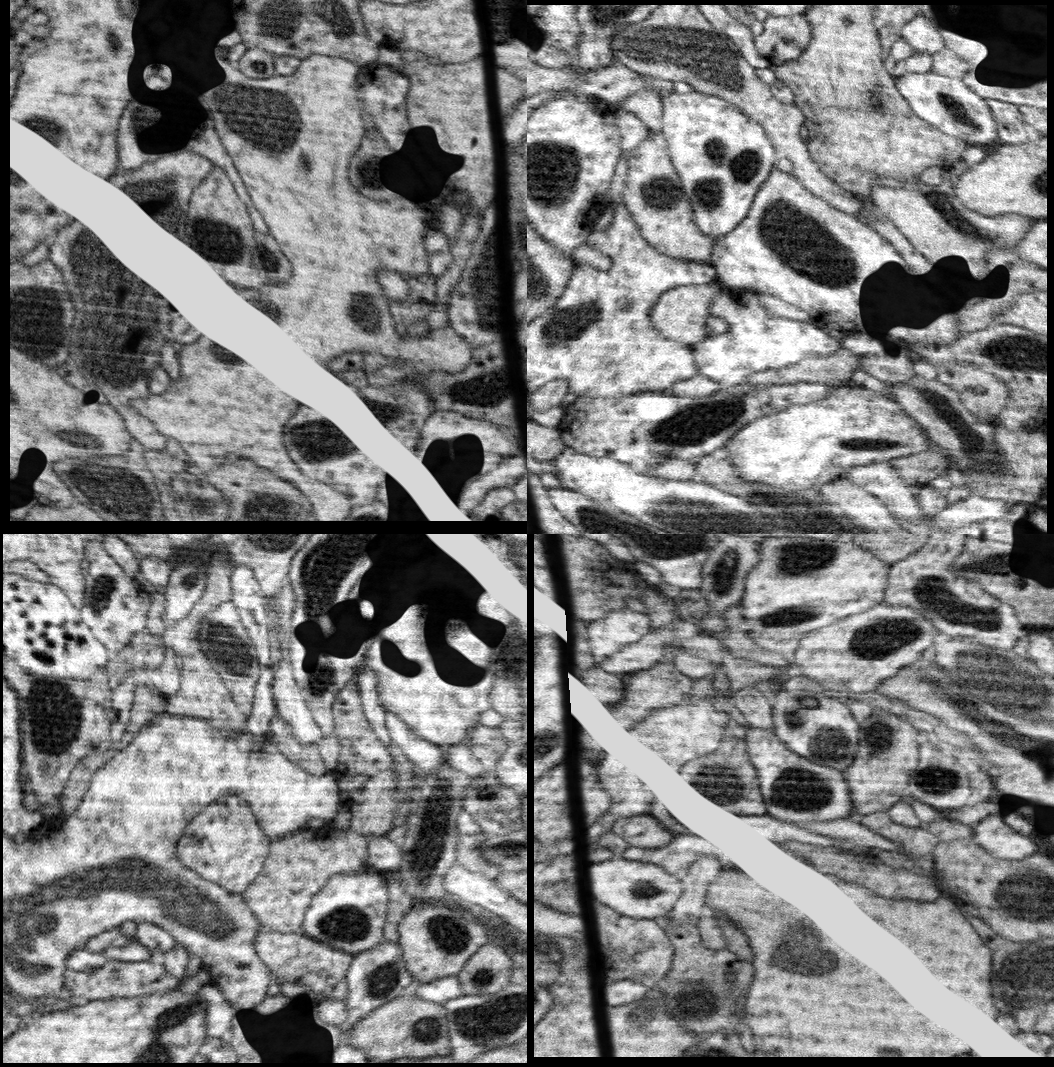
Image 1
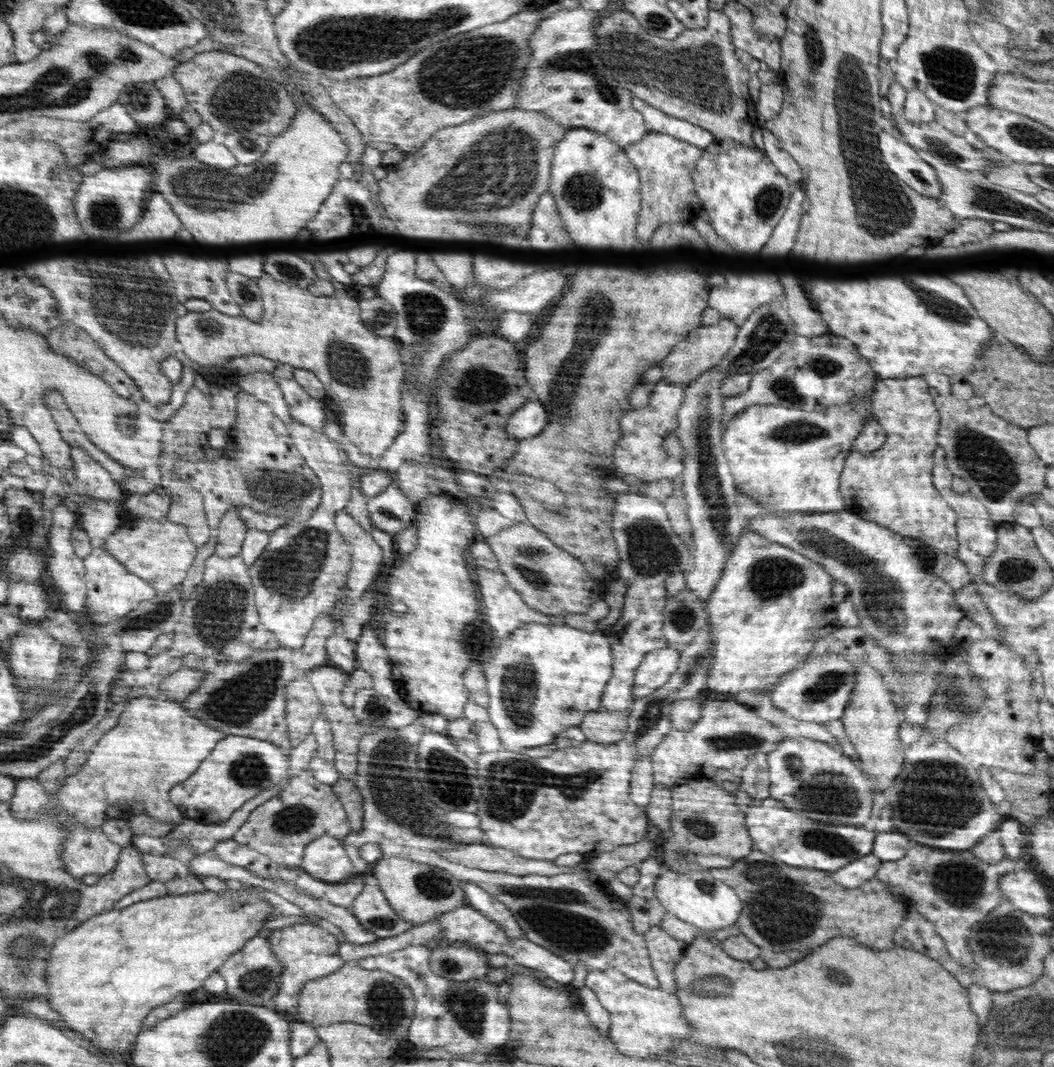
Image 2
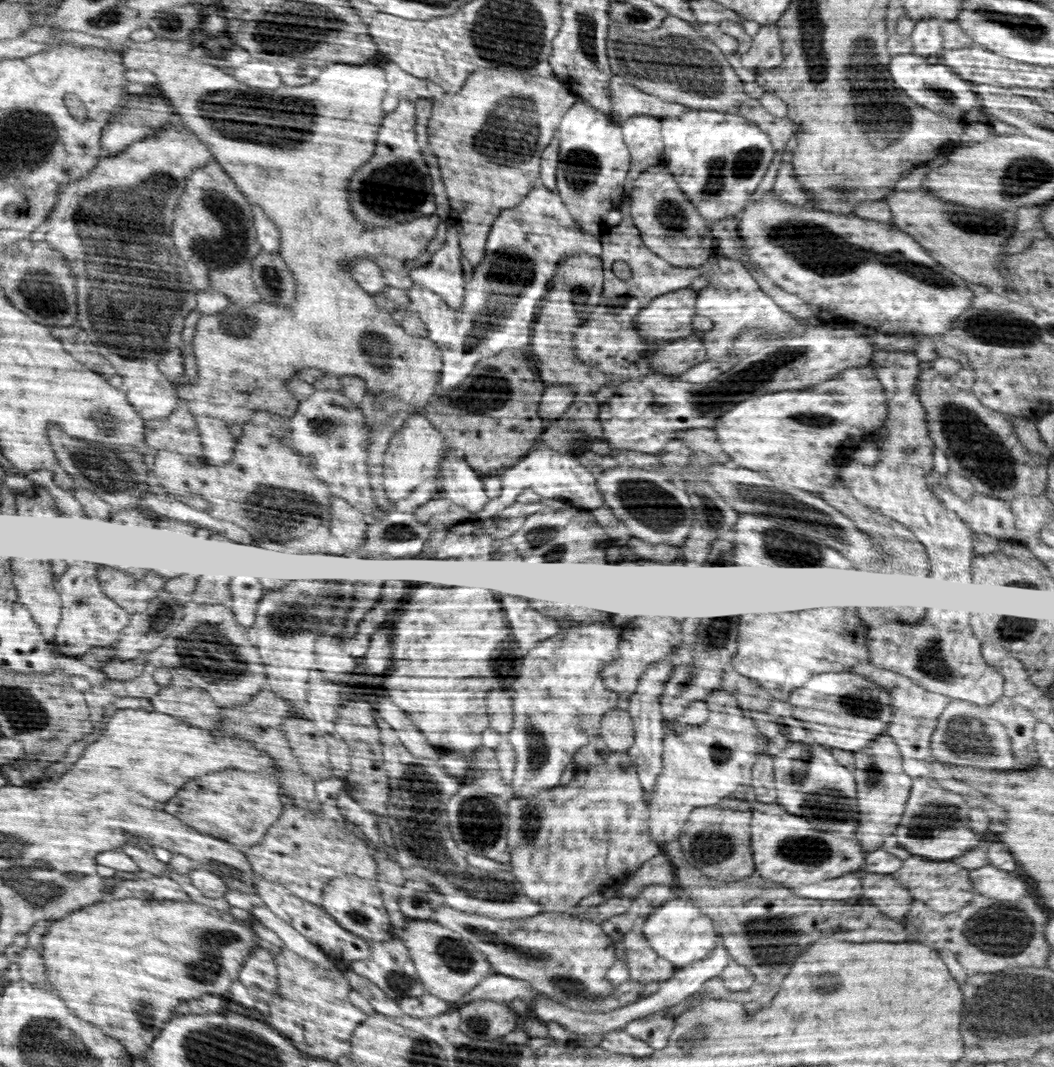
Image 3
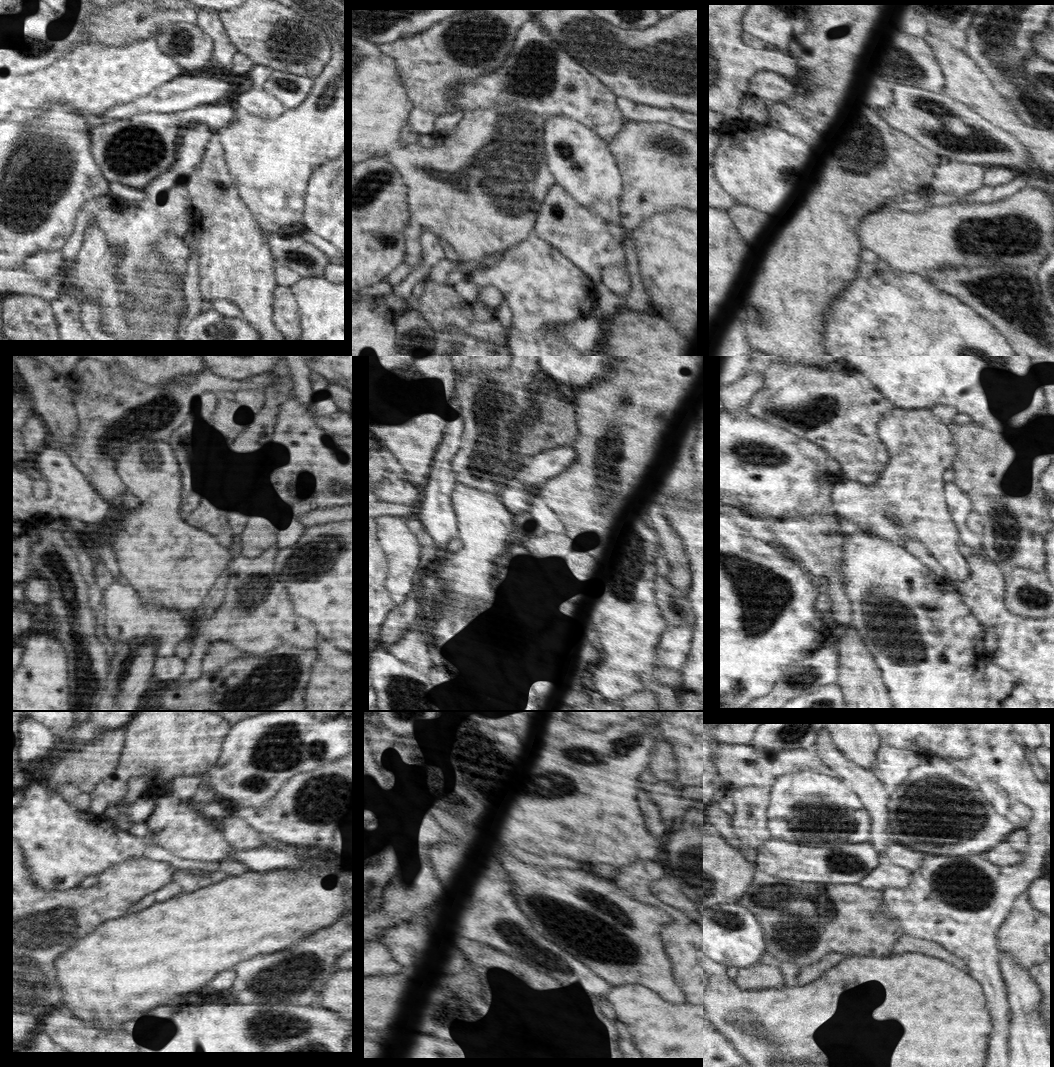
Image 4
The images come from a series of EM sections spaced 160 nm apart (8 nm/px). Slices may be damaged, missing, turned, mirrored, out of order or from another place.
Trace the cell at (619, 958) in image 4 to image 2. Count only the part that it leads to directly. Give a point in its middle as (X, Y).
(572, 913)

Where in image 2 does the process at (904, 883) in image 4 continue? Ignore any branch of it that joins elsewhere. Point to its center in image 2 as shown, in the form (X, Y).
(855, 874)

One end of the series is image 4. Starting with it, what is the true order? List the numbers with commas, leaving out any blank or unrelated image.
4, 2, 3, 1

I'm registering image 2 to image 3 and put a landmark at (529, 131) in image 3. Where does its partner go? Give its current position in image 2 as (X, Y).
(509, 174)

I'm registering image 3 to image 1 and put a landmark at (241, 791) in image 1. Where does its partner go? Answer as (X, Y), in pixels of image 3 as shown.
(241, 778)

